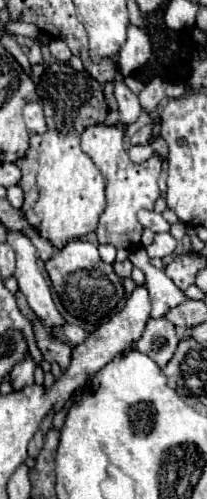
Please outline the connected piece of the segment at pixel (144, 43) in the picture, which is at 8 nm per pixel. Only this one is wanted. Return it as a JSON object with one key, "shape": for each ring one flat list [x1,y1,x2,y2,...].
{"shape":[[135,24,127,26,127,42,119,50,119,62,123,76,129,76,133,70,143,66,153,54,153,40,145,28]]}

